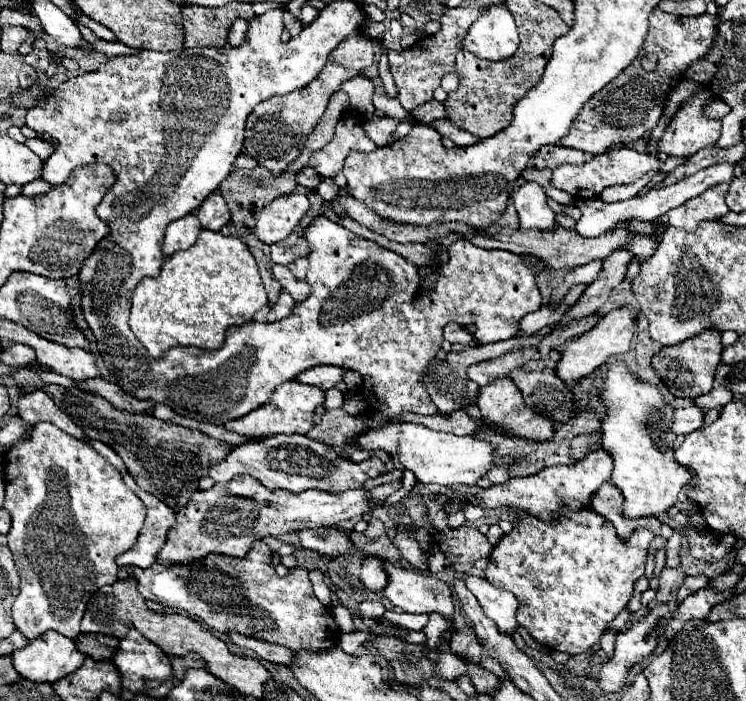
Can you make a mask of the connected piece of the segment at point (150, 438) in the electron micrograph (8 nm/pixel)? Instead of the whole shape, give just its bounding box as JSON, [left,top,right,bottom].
[46,384,230,510]

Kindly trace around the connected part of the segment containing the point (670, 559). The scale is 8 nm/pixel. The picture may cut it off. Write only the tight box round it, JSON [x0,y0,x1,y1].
[666,530,682,566]

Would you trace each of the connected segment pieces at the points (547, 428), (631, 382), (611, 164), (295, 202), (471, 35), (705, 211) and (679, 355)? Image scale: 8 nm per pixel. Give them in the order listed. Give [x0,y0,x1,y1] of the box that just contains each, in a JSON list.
[[478,376,554,442],[600,364,690,518],[552,148,662,200],[255,194,310,244],[462,2,518,60],[668,184,730,232],[652,330,722,398]]

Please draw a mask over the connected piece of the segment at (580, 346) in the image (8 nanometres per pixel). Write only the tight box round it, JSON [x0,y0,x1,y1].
[556,306,636,382]

